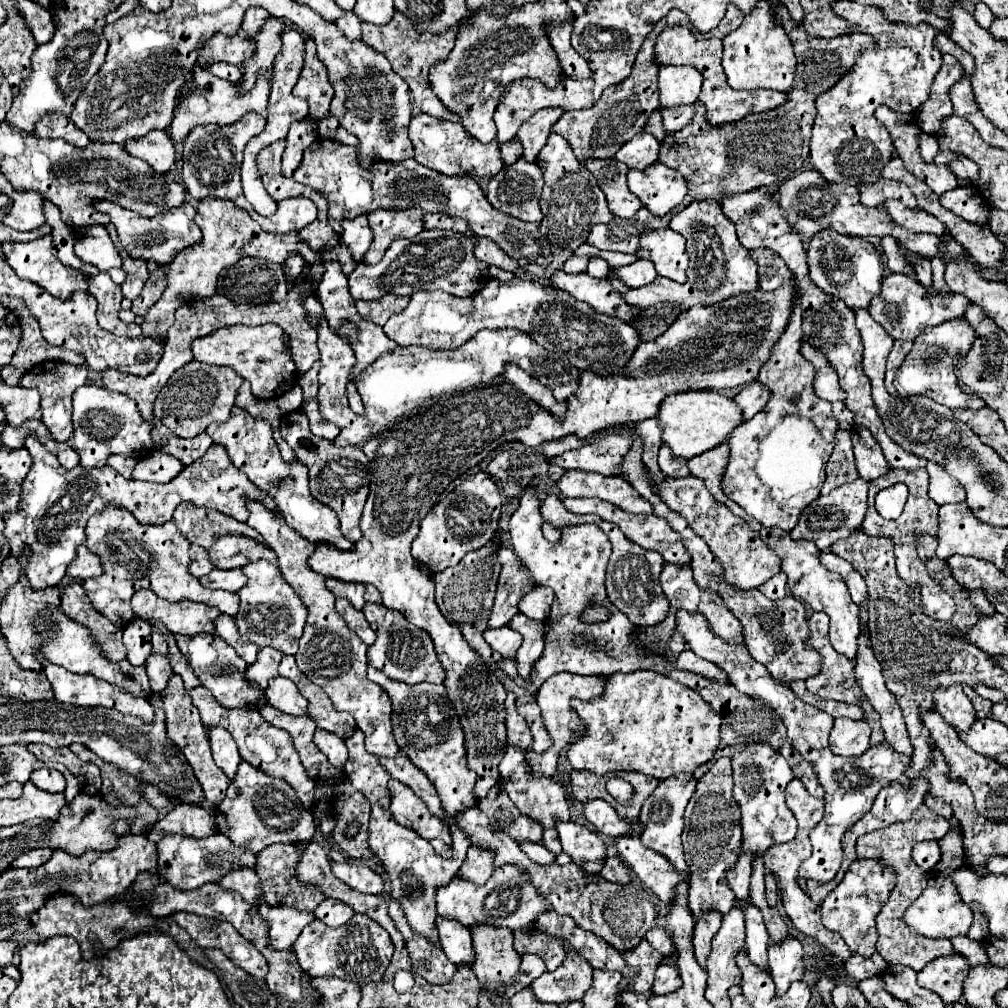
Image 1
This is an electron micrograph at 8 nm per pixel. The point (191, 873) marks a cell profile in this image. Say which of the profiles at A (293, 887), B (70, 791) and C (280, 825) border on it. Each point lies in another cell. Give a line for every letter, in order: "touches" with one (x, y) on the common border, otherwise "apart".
A: touches (256, 861)
B: apart
C: touches (236, 843)

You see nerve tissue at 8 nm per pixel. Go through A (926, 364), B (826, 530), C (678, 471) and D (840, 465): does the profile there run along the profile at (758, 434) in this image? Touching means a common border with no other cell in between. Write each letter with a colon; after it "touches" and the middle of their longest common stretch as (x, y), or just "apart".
A: apart
B: touches (803, 510)
C: apart
D: touches (827, 461)

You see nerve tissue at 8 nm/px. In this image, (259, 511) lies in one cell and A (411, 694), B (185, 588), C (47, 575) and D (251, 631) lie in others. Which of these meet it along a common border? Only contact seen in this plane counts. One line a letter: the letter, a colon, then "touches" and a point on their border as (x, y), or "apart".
A: touches (391, 705)
B: apart
C: touches (263, 505)
D: touches (299, 597)

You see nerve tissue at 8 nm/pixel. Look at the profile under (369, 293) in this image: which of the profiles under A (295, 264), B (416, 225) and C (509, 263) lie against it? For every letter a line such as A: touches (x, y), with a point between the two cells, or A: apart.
A: apart
B: touches (389, 246)
C: touches (477, 257)

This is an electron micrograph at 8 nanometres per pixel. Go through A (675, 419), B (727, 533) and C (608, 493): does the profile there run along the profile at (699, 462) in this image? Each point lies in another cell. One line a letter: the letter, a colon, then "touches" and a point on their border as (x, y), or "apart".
A: touches (706, 451)
B: touches (704, 483)
C: apart

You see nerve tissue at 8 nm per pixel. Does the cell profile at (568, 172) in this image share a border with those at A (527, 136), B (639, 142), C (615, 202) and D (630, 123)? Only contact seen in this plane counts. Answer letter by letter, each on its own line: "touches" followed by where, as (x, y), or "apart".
A: touches (543, 146)
B: apart
C: touches (599, 189)
D: touches (569, 145)

